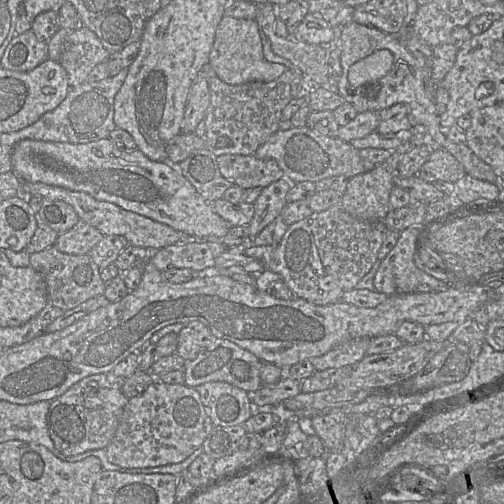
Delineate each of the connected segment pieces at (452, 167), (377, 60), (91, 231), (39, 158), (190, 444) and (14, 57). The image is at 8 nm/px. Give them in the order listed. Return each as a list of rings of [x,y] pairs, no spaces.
[[[432,147],[428,160],[420,167],[417,175],[430,183],[455,183],[466,171],[463,165],[448,151]]]
[[[387,49],[376,50],[352,64],[348,70],[348,81],[358,87],[385,76],[391,69],[393,55]]]
[[[79,220],[69,231],[58,235],[54,247],[71,255],[89,255],[104,235],[88,223]]]
[[[110,138],[71,144],[26,139],[11,153],[12,172],[22,182],[43,183],[85,192],[182,232],[193,240],[221,240],[232,227],[169,162],[148,159],[138,149],[121,151]]]
[[[156,379],[141,395],[130,398],[106,447],[108,460],[125,468],[146,468],[184,461],[210,434],[214,424],[195,388]]]
[[[30,29],[11,40],[2,56],[1,68],[15,72],[28,72],[47,59],[47,42],[38,40]]]

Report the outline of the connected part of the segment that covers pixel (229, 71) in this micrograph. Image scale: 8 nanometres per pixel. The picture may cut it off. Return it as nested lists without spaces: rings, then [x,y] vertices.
[[[227,15],[223,16],[217,27],[209,65],[219,79],[230,85],[271,82],[287,70],[284,65],[269,62],[264,58],[259,27],[255,19],[239,19]]]

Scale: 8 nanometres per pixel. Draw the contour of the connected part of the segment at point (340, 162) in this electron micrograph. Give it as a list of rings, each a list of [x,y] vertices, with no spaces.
[[[293,127],[289,130],[278,130],[273,133],[254,154],[260,159],[273,159],[284,172],[284,176],[292,184],[311,181],[317,182],[325,178],[345,175],[348,178],[373,169],[376,164],[363,161],[359,150],[351,143],[336,136],[324,136],[308,128]]]

